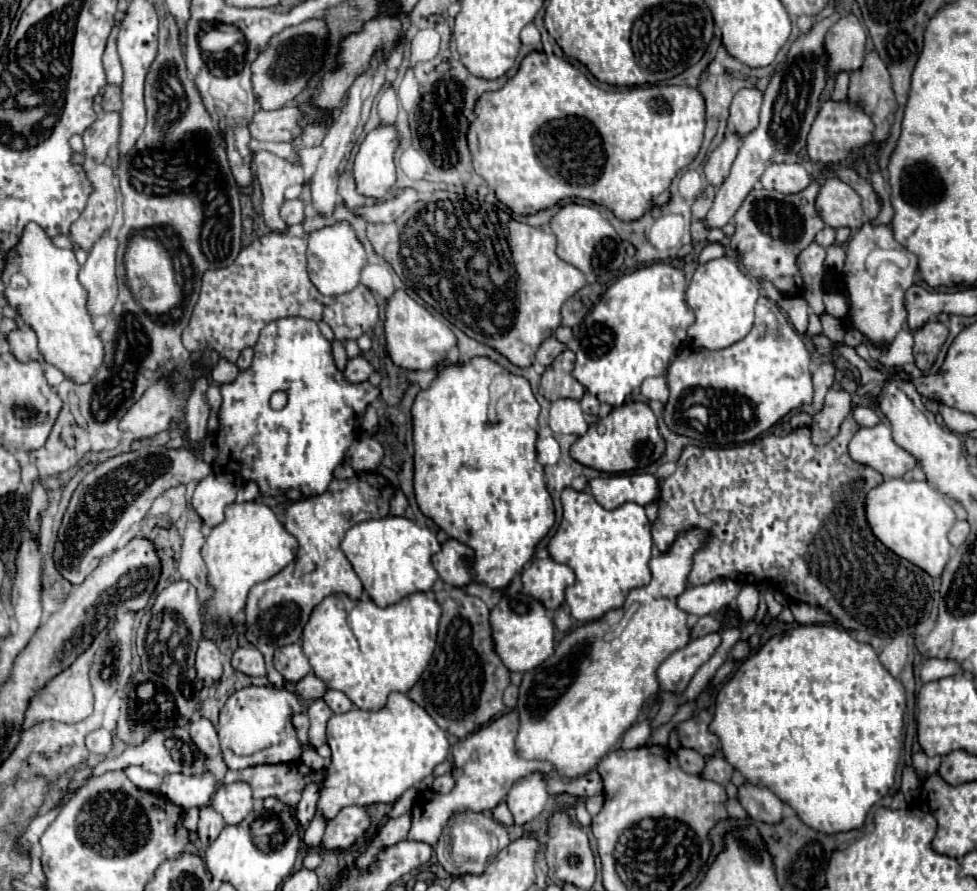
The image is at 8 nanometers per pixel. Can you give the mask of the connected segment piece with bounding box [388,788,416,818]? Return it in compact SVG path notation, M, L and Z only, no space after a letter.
M410 788L410 790L406 790L396 802L394 802L394 806L390 808L390 812L388 812L388 818L398 818L398 816L402 816L402 814L406 814L406 812L410 812L410 808L412 808L412 802L414 802L414 794L416 794L416 790L414 788Z

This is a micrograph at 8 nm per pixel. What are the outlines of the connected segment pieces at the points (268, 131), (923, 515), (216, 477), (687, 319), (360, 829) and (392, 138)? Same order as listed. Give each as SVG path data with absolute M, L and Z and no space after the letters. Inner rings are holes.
M294 106L258 110L248 124L250 136L260 142L290 142L300 134L300 112Z
M888 478L874 488L870 496L866 496L866 518L870 520L870 528L874 528L876 538L886 548L922 568L932 578L940 578L952 552L948 532L956 522L956 516L952 506L936 488L932 488L928 482L904 482L902 478Z
M208 474L198 482L190 506L202 516L206 526L216 526L224 520L224 508L236 500L236 482L230 474Z
M656 262L652 266L638 268L632 274L624 274L602 294L600 302L578 326L578 334L574 332L574 340L568 342L568 348L576 354L574 378L600 402L606 402L610 406L622 406L624 398L634 388L638 388L642 380L666 374L670 358L686 340L686 328L692 322L694 312L690 312L686 304L686 280L682 268Z
M364 806L342 808L336 818L326 822L326 832L322 838L322 848L326 850L346 850L362 838L372 824L370 812Z
M380 124L362 140L354 158L354 178L364 196L386 198L396 182L394 154L400 136L394 124Z

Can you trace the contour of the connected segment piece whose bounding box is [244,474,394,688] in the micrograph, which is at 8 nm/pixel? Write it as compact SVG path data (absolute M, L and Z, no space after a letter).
M356 474L348 480L332 480L328 490L320 496L310 496L292 502L286 508L284 528L298 540L298 554L284 570L266 582L256 584L248 594L246 604L246 624L248 640L266 658L268 680L274 688L284 688L282 674L272 664L272 654L276 648L294 644L302 636L302 628L316 604L320 604L330 594L348 594L350 598L360 598L362 582L356 576L352 564L340 550L340 542L348 528L358 522L384 518L390 514L390 500L394 498L394 486L380 474Z

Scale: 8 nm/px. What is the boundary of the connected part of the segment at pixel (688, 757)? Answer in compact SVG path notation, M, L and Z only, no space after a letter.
M680 748L680 750L676 752L676 756L678 756L680 768L682 768L684 772L688 772L688 774L700 774L700 772L704 770L706 760L704 760L704 756L700 756L698 752L694 752L694 750L690 750L690 748Z

